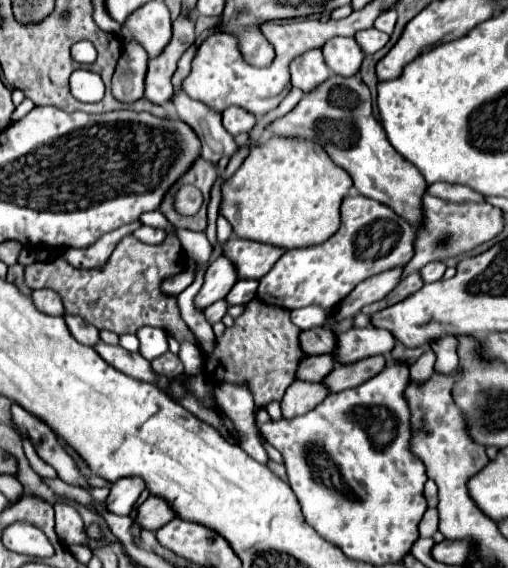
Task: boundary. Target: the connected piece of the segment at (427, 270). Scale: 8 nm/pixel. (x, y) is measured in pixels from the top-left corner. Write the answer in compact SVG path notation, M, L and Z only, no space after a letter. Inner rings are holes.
M437 261L437 263L427 263L423 269L421 269L421 277L425 283L433 283L433 281L439 281L445 273L445 263Z

